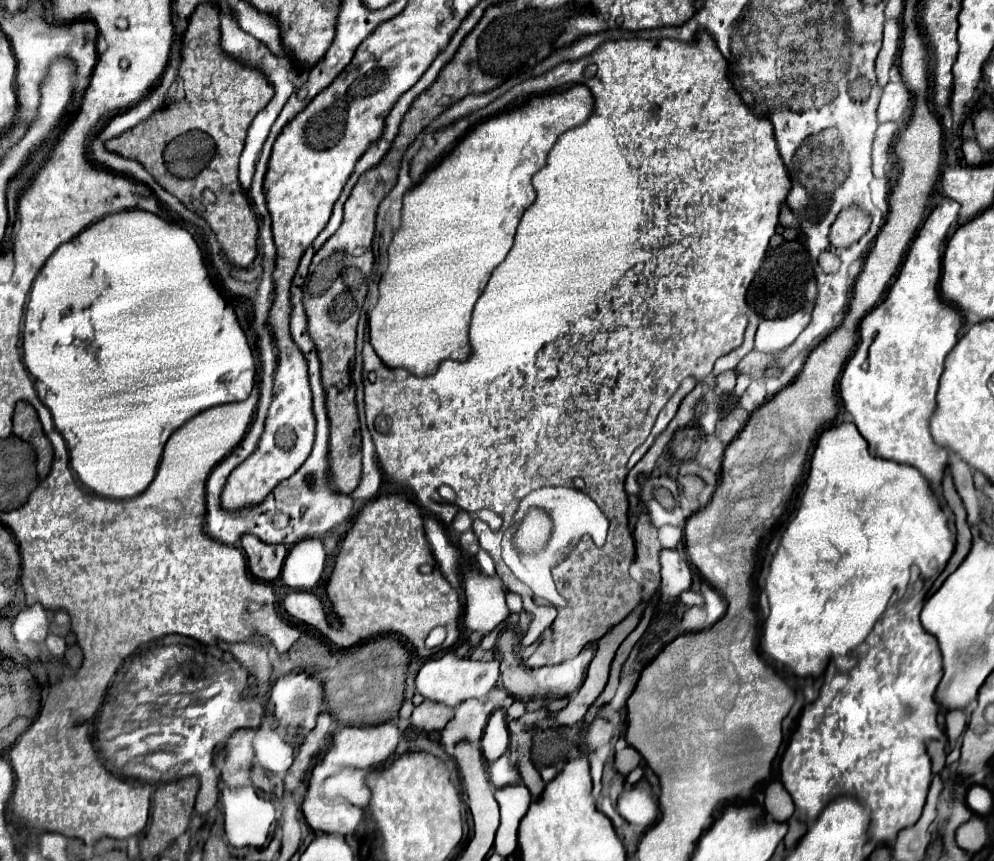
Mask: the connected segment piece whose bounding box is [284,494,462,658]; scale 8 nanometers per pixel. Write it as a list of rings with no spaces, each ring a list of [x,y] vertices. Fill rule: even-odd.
[[[402,494],[378,496],[362,508],[342,542],[326,592],[334,612],[344,622],[342,628],[336,630],[336,636],[330,636],[334,628],[328,626],[326,608],[316,594],[292,592],[284,600],[284,608],[290,616],[314,626],[340,648],[350,648],[362,638],[378,632],[396,632],[414,644],[420,658],[430,658],[438,650],[450,650],[460,640],[458,624],[462,604],[458,592],[446,582],[432,558],[418,506]],[[434,626],[446,628],[446,640],[440,648],[428,650],[424,640]]]

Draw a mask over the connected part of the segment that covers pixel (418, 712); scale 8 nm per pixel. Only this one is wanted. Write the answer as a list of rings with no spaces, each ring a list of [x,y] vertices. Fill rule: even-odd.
[[[424,700],[420,706],[414,708],[410,720],[412,720],[414,728],[422,728],[426,732],[432,732],[432,730],[444,728],[444,724],[448,722],[448,716],[452,716],[452,708],[448,708],[440,702]]]

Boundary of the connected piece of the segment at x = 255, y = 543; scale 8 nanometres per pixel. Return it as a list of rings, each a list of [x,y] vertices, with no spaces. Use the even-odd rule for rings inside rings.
[[[244,534],[244,538],[240,538],[240,546],[246,552],[250,572],[258,580],[274,580],[280,574],[280,568],[286,556],[284,546],[264,544],[250,534]]]

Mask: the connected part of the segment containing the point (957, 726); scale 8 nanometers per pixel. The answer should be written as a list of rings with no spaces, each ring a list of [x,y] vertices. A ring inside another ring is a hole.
[[[948,712],[946,714],[946,738],[950,744],[950,750],[954,748],[956,740],[966,728],[966,712]]]

